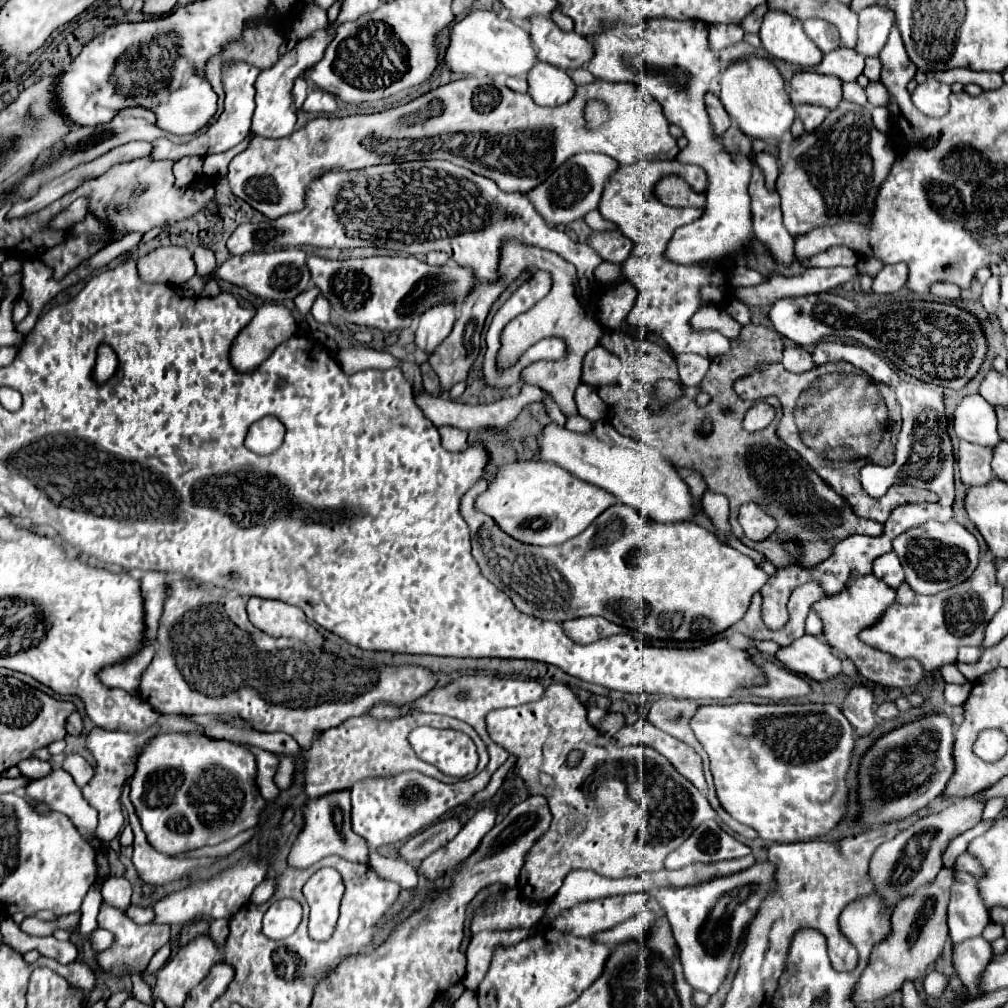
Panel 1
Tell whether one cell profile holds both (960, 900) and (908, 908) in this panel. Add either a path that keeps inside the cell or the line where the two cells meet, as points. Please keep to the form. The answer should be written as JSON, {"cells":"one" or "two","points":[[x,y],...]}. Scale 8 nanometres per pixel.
{"cells":"two","points":[[948,938],[949,928],[947,923],[947,907],[950,899],[950,888],[954,883],[954,871],[952,870],[952,868]]}

